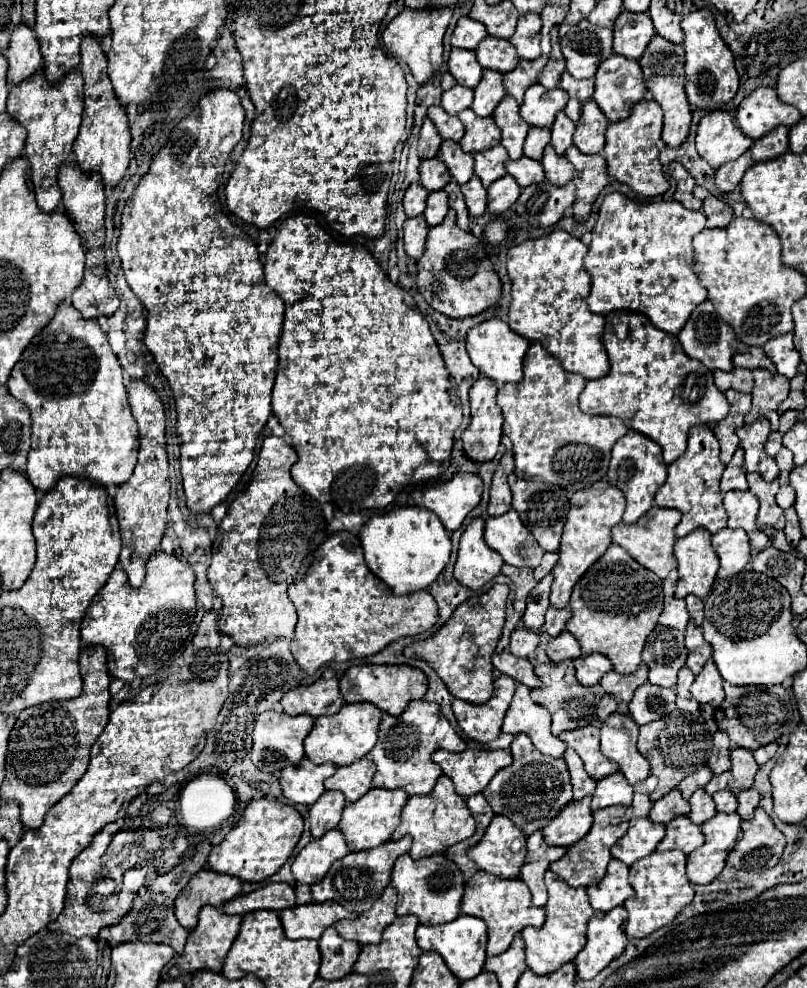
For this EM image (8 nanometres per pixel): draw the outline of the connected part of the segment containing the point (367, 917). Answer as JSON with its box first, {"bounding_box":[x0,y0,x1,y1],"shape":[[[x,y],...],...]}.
{"bounding_box":[335,886,397,944],"shape":[[[387,886],[371,910],[363,912],[357,920],[339,920],[335,924],[335,930],[345,940],[355,940],[359,944],[377,944],[381,942],[383,930],[397,918],[395,908],[397,890],[393,886]]]}

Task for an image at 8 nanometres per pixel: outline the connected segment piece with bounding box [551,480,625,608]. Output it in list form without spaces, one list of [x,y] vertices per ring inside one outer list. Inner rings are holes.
[[[599,480],[587,490],[579,490],[571,496],[571,510],[567,514],[561,548],[559,548],[559,562],[553,568],[553,586],[551,586],[551,604],[555,608],[565,608],[571,590],[577,584],[577,580],[587,572],[587,568],[597,562],[605,550],[611,544],[611,528],[621,522],[625,510],[625,498],[623,492],[615,486],[611,486],[607,480]]]

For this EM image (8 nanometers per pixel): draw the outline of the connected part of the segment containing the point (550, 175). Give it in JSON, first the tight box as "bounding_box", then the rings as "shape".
{"bounding_box":[541,144,575,186],"shape":[[[551,144],[545,146],[545,154],[541,158],[541,164],[543,164],[545,176],[547,176],[547,180],[551,184],[565,186],[565,184],[569,184],[573,180],[573,172],[575,172],[573,164],[565,156],[555,154],[555,150],[553,150]]]}

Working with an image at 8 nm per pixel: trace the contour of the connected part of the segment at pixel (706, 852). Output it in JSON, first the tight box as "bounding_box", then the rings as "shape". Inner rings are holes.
{"bounding_box":[687,812,741,884],"shape":[[[717,812],[711,820],[701,824],[705,844],[689,854],[687,876],[693,884],[709,884],[725,868],[725,858],[741,836],[741,818],[737,814]]]}

